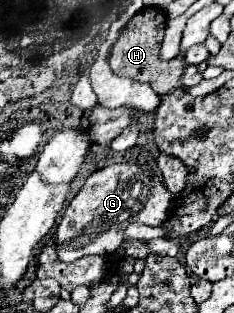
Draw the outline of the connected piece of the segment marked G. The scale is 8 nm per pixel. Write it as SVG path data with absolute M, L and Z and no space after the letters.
M114 164L108 168L102 168L86 178L82 190L74 200L64 208L60 226L58 226L58 256L64 258L64 262L78 260L86 254L110 254L116 252L122 244L124 230L128 224L140 222L146 226L162 226L164 220L170 214L170 208L174 206L174 196L170 198L170 192L166 190L160 174L152 170L148 164Z

